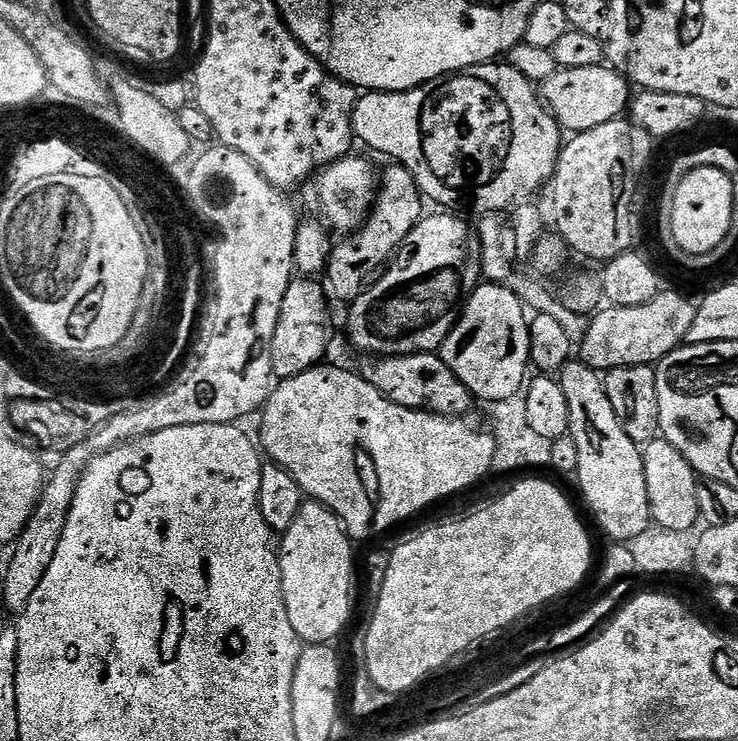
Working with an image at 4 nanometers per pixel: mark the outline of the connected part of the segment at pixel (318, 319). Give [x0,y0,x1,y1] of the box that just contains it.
[272,278,328,378]

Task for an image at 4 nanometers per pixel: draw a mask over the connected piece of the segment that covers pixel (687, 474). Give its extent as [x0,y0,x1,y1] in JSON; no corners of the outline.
[643,438,702,533]

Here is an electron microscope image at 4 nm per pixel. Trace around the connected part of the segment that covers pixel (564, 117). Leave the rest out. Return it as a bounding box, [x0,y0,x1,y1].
[538,64,630,134]

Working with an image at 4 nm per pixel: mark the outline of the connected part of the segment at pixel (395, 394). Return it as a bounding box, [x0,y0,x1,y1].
[358,352,474,418]

